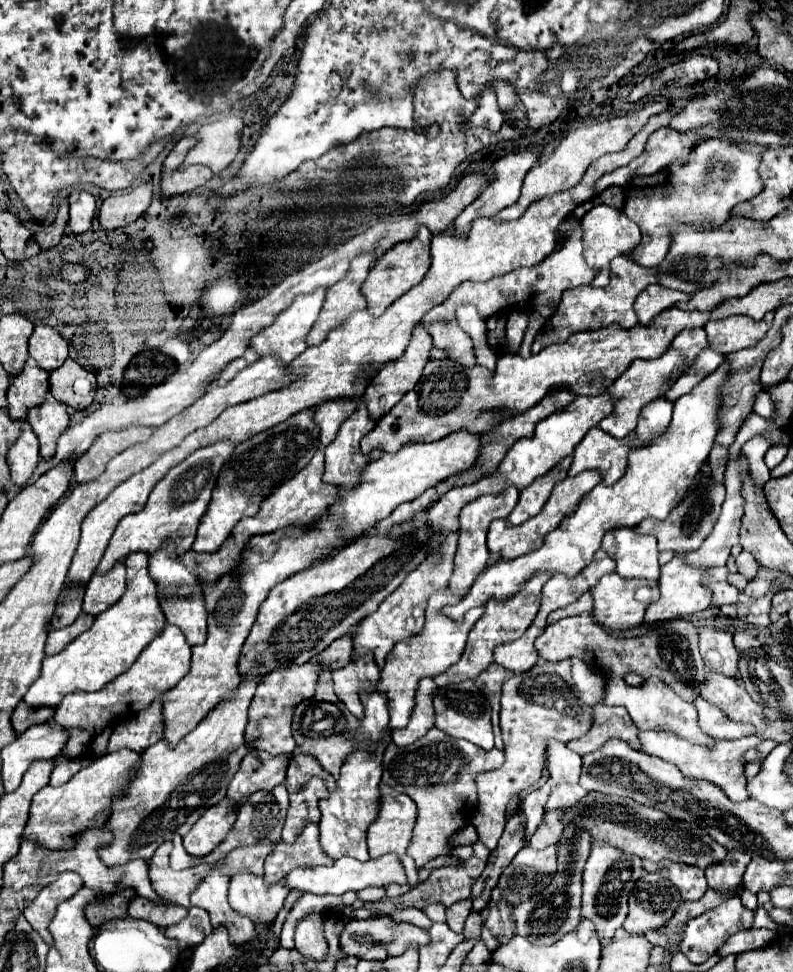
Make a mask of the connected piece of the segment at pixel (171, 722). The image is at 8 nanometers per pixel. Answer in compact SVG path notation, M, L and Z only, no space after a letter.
M452 431L448 437L436 441L436 443L416 443L416 445L406 445L404 449L400 449L400 453L384 453L378 461L370 463L364 471L362 471L362 479L360 485L356 485L354 489L346 491L340 489L342 497L340 501L336 501L330 509L328 515L320 517L320 523L312 529L312 531L304 531L302 527L286 527L274 533L255 535L250 541L250 547L244 551L244 561L242 565L230 573L224 575L222 579L218 579L212 587L204 585L204 601L206 601L206 609L208 609L208 639L204 645L200 647L192 647L192 665L190 665L190 673L186 673L186 677L176 685L176 689L170 689L168 693L162 695L162 715L164 715L164 741L168 741L170 747L176 747L178 741L190 733L220 701L224 701L228 697L230 691L234 691L242 681L242 675L238 673L238 657L242 651L242 645L256 621L258 609L264 603L264 599L268 597L270 589L274 585L278 585L280 581L292 577L294 573L310 567L314 561L324 559L334 547L342 547L344 541L362 535L364 531L372 529L378 521L386 519L400 503L412 501L416 497L420 497L426 489L438 485L440 481L462 473L466 469L472 469L478 461L480 455L480 447L482 447L482 433L470 433L470 431Z

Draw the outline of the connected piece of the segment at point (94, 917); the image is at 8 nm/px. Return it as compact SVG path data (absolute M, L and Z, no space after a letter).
M122 889L110 897L98 899L96 903L86 907L86 919L94 927L100 927L112 919L124 919L124 917L128 917L128 903L134 897L136 897L134 889Z

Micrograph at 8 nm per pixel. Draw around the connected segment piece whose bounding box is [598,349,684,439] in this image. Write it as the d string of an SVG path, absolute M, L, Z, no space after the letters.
M668 349L662 357L652 359L652 361L636 359L636 361L628 367L628 371L626 371L622 377L618 377L618 381L612 383L612 387L608 387L608 393L614 397L616 403L614 403L614 411L612 411L608 417L604 417L604 419L598 423L598 427L604 429L606 433L610 433L610 435L616 437L616 439L622 439L622 437L630 435L630 433L636 429L636 419L638 419L640 409L642 409L646 403L662 397L660 389L664 387L664 383L668 383L668 377L672 375L674 369L678 369L678 367L682 365L682 361L684 361L684 357L682 357L680 353L676 353L676 349Z

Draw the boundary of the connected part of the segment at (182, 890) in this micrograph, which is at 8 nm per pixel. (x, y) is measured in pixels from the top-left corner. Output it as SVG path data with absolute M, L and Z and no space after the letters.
M162 843L154 857L150 859L150 881L154 891L168 903L176 903L182 907L190 907L190 893L196 889L196 885L208 875L212 865L198 865L184 871L174 871L168 865L168 855L172 851L172 843Z

